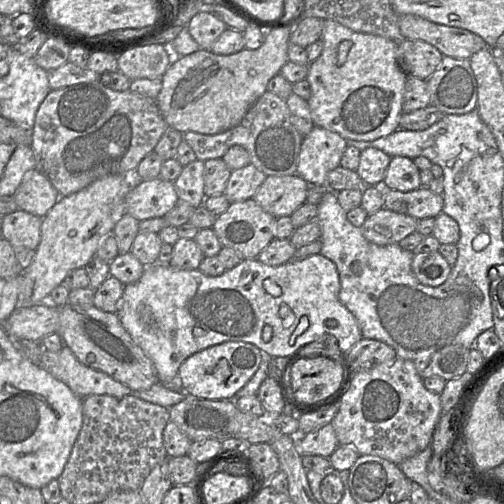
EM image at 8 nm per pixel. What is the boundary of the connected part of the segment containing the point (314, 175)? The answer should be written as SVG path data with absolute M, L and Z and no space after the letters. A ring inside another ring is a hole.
M314 126L302 139L297 174L310 185L327 187L328 173L340 166L347 146L347 139L338 133Z

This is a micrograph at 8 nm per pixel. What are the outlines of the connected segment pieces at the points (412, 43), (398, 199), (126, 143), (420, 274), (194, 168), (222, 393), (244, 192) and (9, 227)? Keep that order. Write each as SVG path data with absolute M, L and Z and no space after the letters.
M402 39L398 41L397 59L402 58L410 66L410 76L428 80L441 63L443 55L433 45L422 40Z
M428 187L409 192L384 190L384 208L416 219L436 218L442 212L443 205L443 196L433 193Z
M99 80L60 89L51 89L35 117L31 148L35 169L43 173L60 197L76 193L97 179L108 175L135 176L141 160L154 148L167 128L156 99L126 91L115 91Z
M436 251L415 254L411 268L421 284L437 287L447 280L452 266Z
M196 159L182 168L174 185L179 201L184 201L198 208L206 199L204 191L204 162Z
M227 341L213 345L188 357L179 367L178 378L183 391L197 398L219 400L233 399L236 393L255 374L262 360L262 350L241 341Z
M249 163L231 171L224 194L230 203L253 198L266 177L264 172Z
M17 209L3 216L3 238L14 248L36 250L41 239L43 217Z

